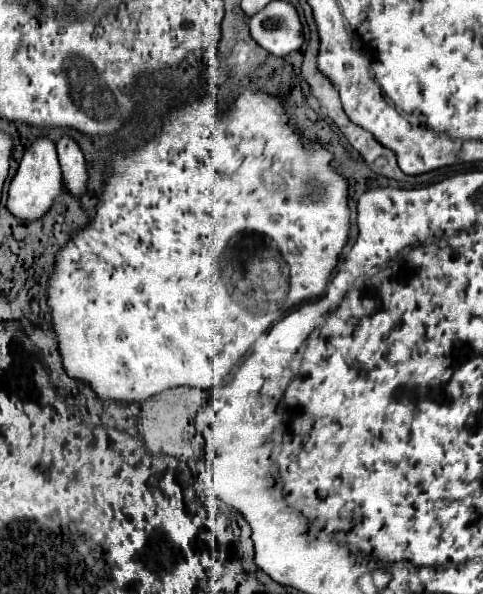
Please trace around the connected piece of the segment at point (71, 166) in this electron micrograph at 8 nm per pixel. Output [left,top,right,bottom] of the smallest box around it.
[56,137,86,195]

